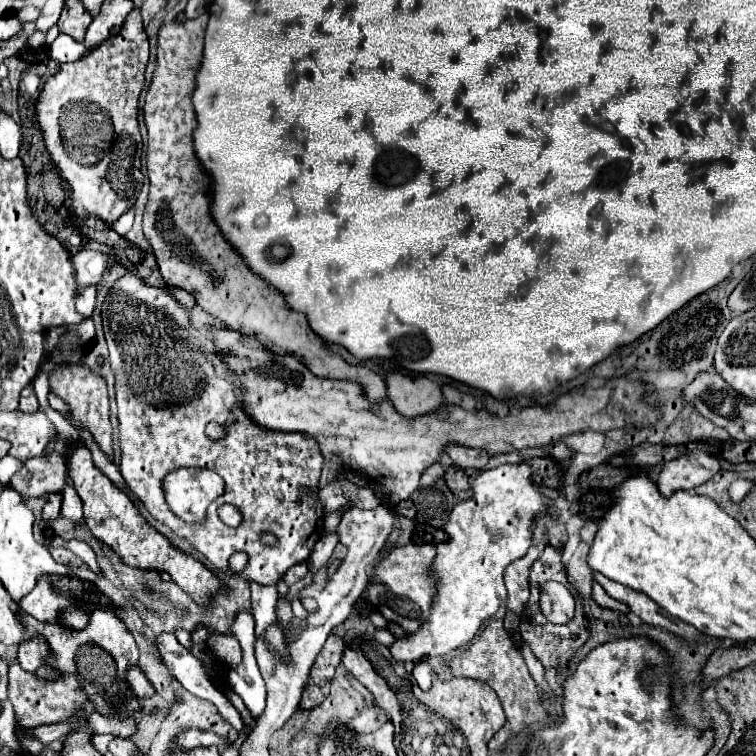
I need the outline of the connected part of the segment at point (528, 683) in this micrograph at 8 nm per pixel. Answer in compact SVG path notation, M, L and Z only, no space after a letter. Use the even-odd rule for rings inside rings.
M492 619L484 627L484 631L478 635L478 639L466 651L458 653L450 661L450 671L452 671L454 677L470 677L470 679L480 679L480 681L488 683L500 697L502 709L506 713L506 723L490 739L488 751L498 751L502 747L502 743L510 735L524 731L528 725L532 725L536 721L546 721L546 709L544 709L544 705L540 701L538 687L536 687L526 663L522 661L522 655L514 647L510 635L506 633L506 629L504 629L500 619Z

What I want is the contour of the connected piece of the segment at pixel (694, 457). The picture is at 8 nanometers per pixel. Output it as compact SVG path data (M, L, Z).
M690 451L686 455L680 455L674 461L668 461L660 475L658 475L658 489L662 495L672 495L678 489L692 491L698 485L702 485L706 479L710 479L714 473L718 473L720 461L710 451Z

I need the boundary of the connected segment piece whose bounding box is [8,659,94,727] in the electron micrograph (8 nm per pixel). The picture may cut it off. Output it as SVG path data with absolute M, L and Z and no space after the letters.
M14 659L14 663L10 665L10 685L8 685L8 697L14 705L14 713L16 719L20 721L20 725L24 727L38 727L38 725L46 725L46 723L60 723L66 721L68 717L74 717L74 713L78 709L84 711L92 711L92 703L88 701L86 693L82 691L82 681L78 679L78 675L68 675L66 679L56 679L56 681L48 681L48 679L40 679L34 673L28 673L20 667L20 663Z

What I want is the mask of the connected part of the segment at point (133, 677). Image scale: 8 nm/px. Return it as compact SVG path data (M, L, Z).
M138 663L130 665L128 671L126 671L126 683L128 683L128 689L132 691L132 695L136 699L144 699L144 697L152 697L156 691L152 687L152 683L148 681L146 673L140 669Z

